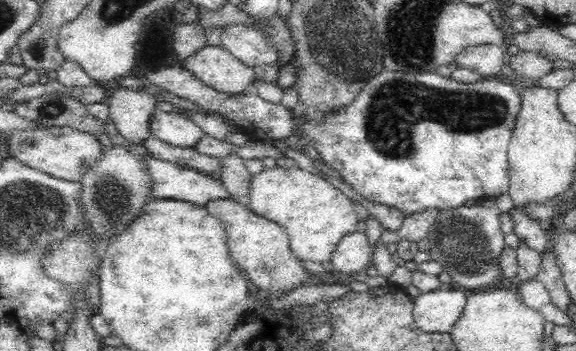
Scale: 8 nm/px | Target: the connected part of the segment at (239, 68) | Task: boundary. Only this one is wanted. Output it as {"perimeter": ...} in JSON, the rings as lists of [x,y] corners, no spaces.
{"perimeter":[[[210,44],[184,60],[184,69],[206,86],[237,96],[253,92],[254,68],[240,62],[222,46]]]}

